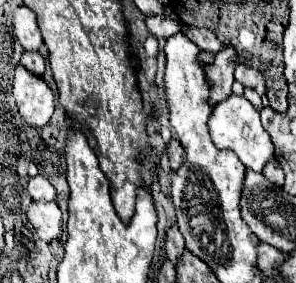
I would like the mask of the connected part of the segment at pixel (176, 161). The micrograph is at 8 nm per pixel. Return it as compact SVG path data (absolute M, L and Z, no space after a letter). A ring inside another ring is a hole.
M172 138L172 140L168 142L168 156L170 156L170 168L172 168L172 170L178 170L178 168L182 166L184 158L186 158L186 152L184 152L182 144L180 144L176 138Z

